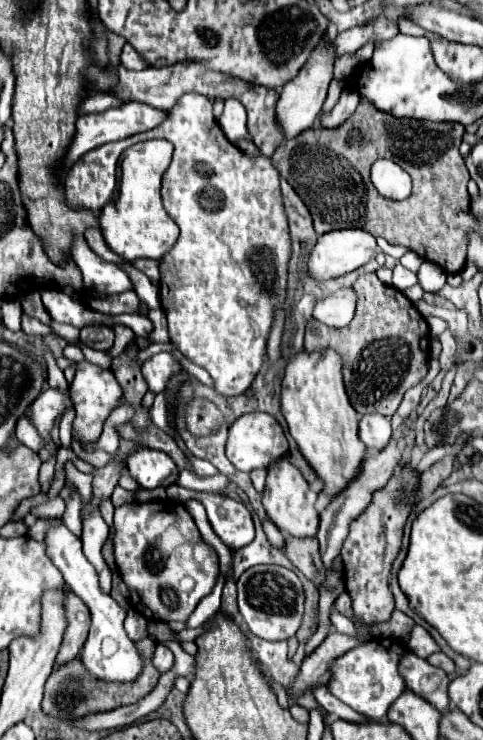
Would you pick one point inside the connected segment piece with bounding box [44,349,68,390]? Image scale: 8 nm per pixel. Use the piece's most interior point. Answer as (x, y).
(55, 377)

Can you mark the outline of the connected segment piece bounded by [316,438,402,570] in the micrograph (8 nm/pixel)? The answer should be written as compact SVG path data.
M392 438L390 444L388 444L382 452L372 454L372 456L368 456L368 458L364 460L360 476L350 482L348 490L344 490L342 494L334 496L334 498L330 500L330 504L326 506L326 510L320 514L320 528L318 528L316 538L318 538L318 542L320 542L320 554L322 554L322 560L324 560L324 564L326 564L326 570L330 570L332 560L334 560L334 558L340 554L340 550L342 550L342 544L344 544L344 540L346 540L346 536L348 536L348 526L350 526L350 522L352 522L354 518L358 518L358 516L366 510L366 506L368 506L370 500L372 500L372 494L374 494L376 490L382 490L382 488L386 486L386 482L388 482L390 476L394 474L394 468L398 466L400 458L402 458L402 446L400 446L398 440Z

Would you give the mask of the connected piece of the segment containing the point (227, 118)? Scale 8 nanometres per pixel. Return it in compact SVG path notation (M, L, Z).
M228 98L224 104L224 112L218 118L218 124L230 142L238 142L240 138L248 138L246 128L246 110L238 98Z

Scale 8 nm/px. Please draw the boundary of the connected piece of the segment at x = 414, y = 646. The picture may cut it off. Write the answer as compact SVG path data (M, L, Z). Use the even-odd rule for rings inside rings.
M414 626L410 632L410 642L408 642L408 650L414 652L420 658L428 658L430 654L438 652L438 644L432 640L432 636L422 628L422 626Z

